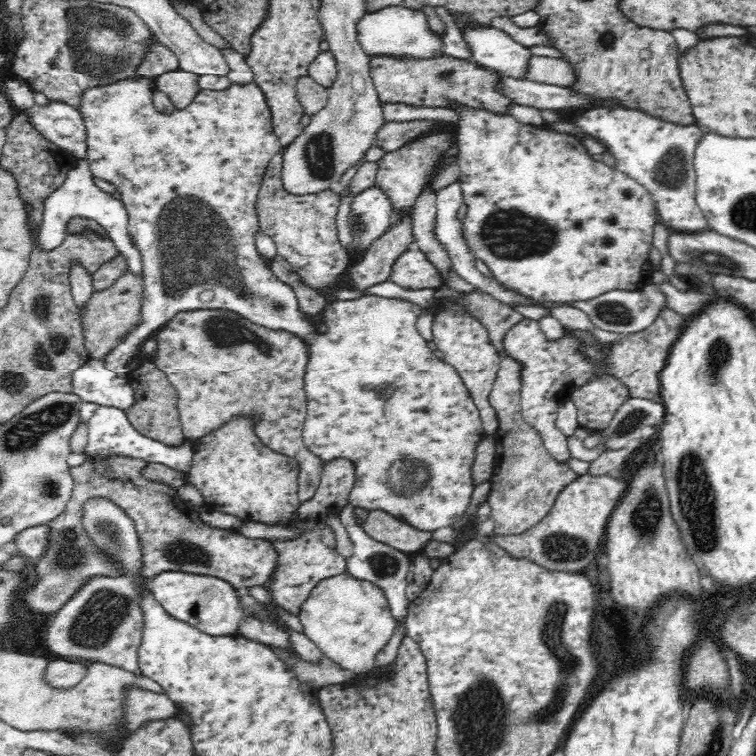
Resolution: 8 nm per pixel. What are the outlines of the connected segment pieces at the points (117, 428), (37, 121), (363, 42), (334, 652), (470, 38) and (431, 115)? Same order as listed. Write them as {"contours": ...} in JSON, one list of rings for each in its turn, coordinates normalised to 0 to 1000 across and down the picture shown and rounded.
{"contours":[[[[132,537],[130,545],[119,553],[116,558],[116,606],[146,606],[146,603],[172,603],[172,606],[188,606],[198,614],[209,614],[209,616],[222,616],[228,622],[235,622],[241,627],[251,627],[254,619],[254,608],[257,608],[257,595],[254,595],[254,585],[243,585],[241,590],[220,590],[214,585],[206,585],[196,577],[188,577],[175,558],[169,556],[169,545],[167,542],[156,542],[148,537]]],[[[66,135],[63,140],[19,146],[19,151],[24,148],[34,148],[42,156],[48,172],[58,177],[66,188],[77,190],[82,198],[95,201],[106,212],[114,212],[116,172],[114,172],[114,161],[106,146],[90,138]]],[[[511,8],[497,16],[481,19],[474,32],[474,58],[481,63],[487,74],[516,74],[526,79],[566,79],[585,77],[587,58],[579,45],[574,45],[566,34],[566,21],[558,13],[537,11],[537,8]]],[[[452,757],[421,770],[421,775],[415,775],[413,786],[399,799],[394,817],[399,823],[402,839],[426,860],[426,865],[471,892],[487,892],[497,886],[495,870],[505,854],[516,849],[526,825],[505,778],[500,778],[495,770],[468,765],[463,757]]],[[[622,26],[611,34],[611,53],[616,56],[616,61],[622,63],[624,69],[624,82],[630,85],[638,85],[638,87],[646,87],[646,90],[656,90],[661,93],[664,101],[675,101],[675,103],[688,103],[693,106],[693,95],[696,95],[696,85],[698,85],[698,77],[701,74],[730,74],[730,77],[743,77],[741,69],[735,69],[733,63],[728,61],[720,61],[720,58],[704,58],[704,61],[690,61],[685,58],[672,42],[656,37],[656,34],[640,34],[630,26]]],[[[505,135],[505,156],[511,161],[548,161],[548,159],[574,159],[585,164],[603,167],[606,153],[590,140],[550,140],[537,135]]]]}

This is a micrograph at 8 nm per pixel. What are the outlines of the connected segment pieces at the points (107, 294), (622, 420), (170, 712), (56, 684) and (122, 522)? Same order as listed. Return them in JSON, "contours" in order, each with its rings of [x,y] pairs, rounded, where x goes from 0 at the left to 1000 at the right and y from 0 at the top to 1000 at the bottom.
{"contours":[[[[175,360],[161,362],[143,384],[124,384],[116,399],[106,407],[106,431],[111,447],[111,463],[119,476],[140,474],[159,447],[169,442],[169,437],[185,426],[185,405],[188,405],[188,365]]],[[[833,526],[828,529],[820,542],[815,542],[812,556],[796,569],[786,569],[772,579],[772,593],[799,593],[802,598],[807,595],[844,595],[849,587],[857,587],[865,574],[870,574],[870,566],[878,558],[878,534],[873,529],[854,529],[854,526]]],[[[167,913],[164,918],[164,966],[167,971],[177,971],[180,966],[188,966],[193,955],[220,952],[230,950],[235,944],[230,929],[220,918],[206,915],[188,915],[188,913]]],[[[69,873],[61,878],[58,899],[61,907],[74,913],[87,913],[103,907],[114,897],[114,876],[108,873]]],[[[119,659],[114,667],[111,667],[111,698],[116,704],[116,709],[135,725],[138,733],[143,735],[151,735],[161,754],[167,757],[164,762],[175,762],[175,765],[188,765],[183,757],[188,751],[188,743],[185,743],[185,722],[183,722],[183,706],[180,706],[180,698],[177,698],[177,690],[175,685],[159,672],[153,669],[151,664],[140,661],[140,659]]]]}

